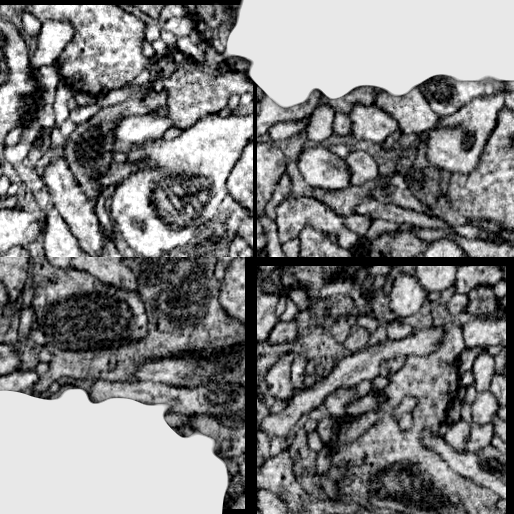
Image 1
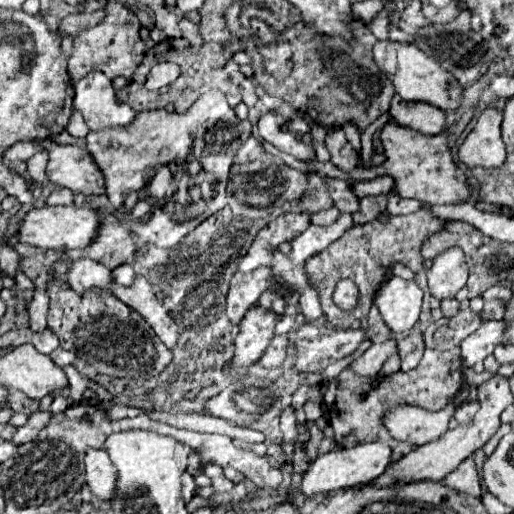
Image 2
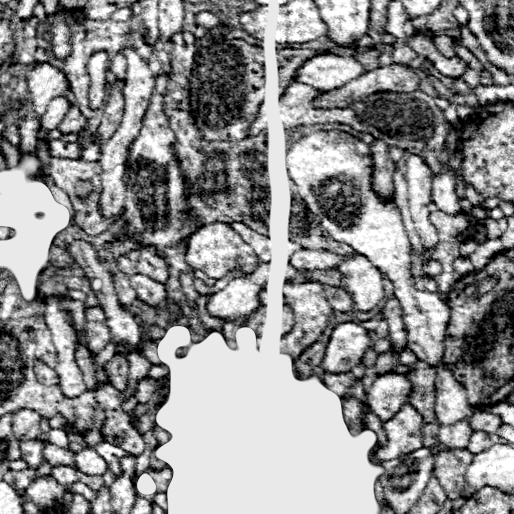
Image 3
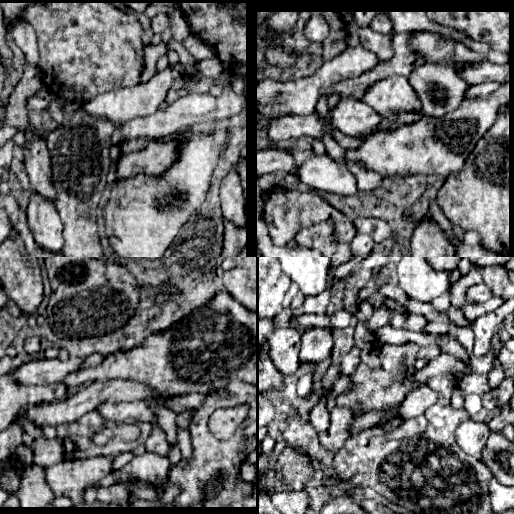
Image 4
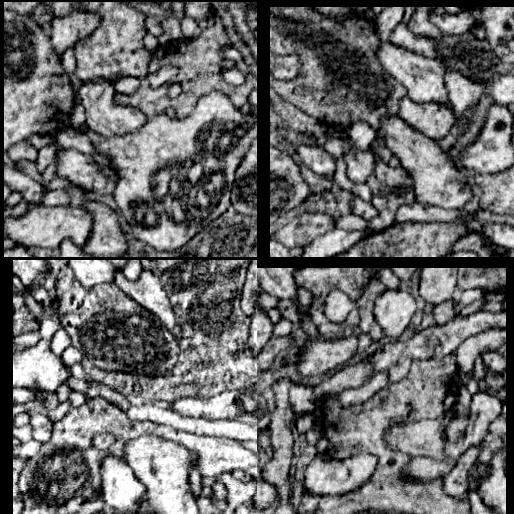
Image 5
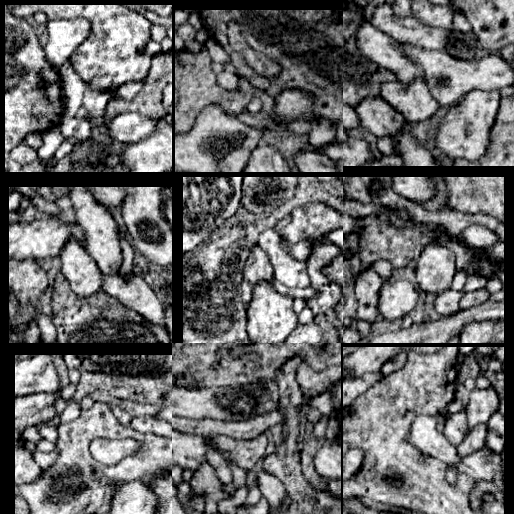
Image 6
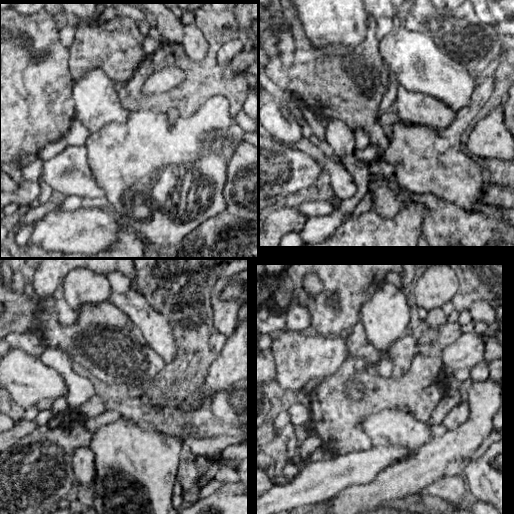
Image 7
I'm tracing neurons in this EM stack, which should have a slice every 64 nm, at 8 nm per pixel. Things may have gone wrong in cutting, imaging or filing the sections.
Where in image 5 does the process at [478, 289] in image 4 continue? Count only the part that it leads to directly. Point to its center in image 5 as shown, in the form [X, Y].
[445, 313]

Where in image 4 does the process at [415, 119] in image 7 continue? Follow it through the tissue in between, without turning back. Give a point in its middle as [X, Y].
[391, 95]

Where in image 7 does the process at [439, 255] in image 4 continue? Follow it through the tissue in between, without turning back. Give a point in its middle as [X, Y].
[438, 285]

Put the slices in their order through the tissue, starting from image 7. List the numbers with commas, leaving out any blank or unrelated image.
7, 2, 5, 6, 1, 3, 4

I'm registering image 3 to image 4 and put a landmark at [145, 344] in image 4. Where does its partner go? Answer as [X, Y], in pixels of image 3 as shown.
[178, 128]

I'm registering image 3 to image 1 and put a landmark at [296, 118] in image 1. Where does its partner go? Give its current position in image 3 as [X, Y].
[403, 326]

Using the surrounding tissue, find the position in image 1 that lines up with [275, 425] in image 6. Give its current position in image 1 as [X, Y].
[269, 433]

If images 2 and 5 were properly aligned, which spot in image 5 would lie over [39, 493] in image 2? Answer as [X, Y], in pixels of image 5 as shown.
[51, 495]

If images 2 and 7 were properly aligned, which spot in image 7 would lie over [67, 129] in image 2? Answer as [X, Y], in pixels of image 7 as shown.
[68, 132]

